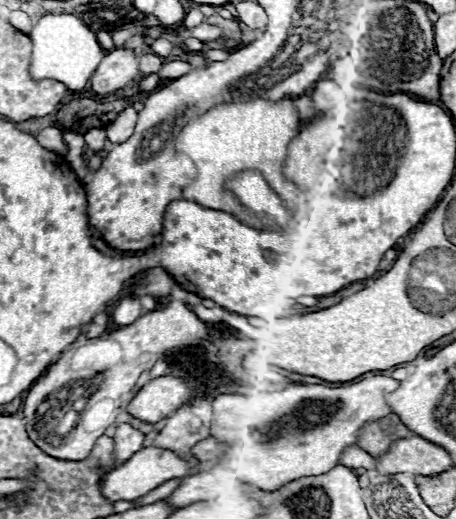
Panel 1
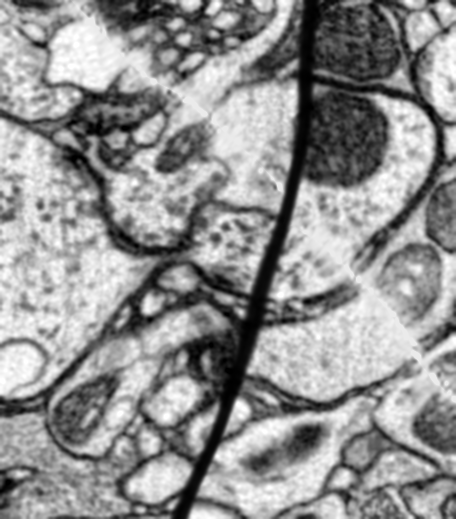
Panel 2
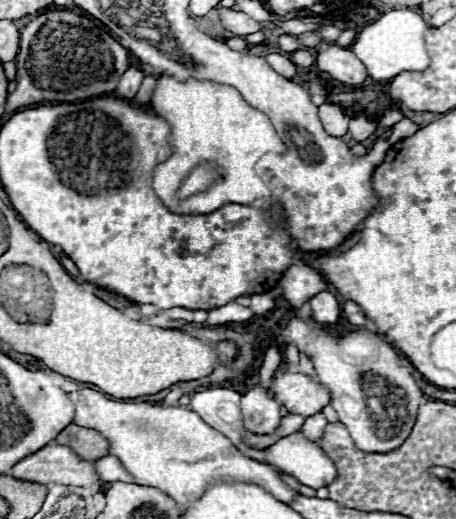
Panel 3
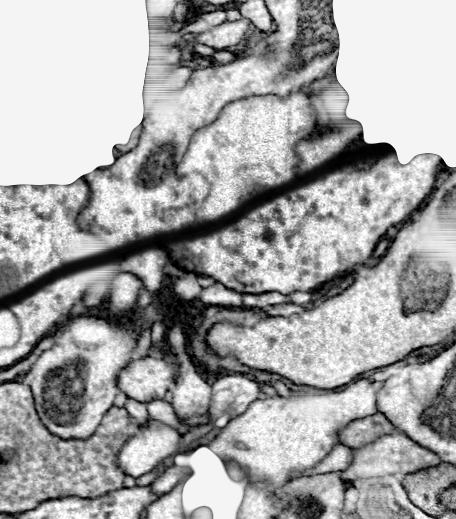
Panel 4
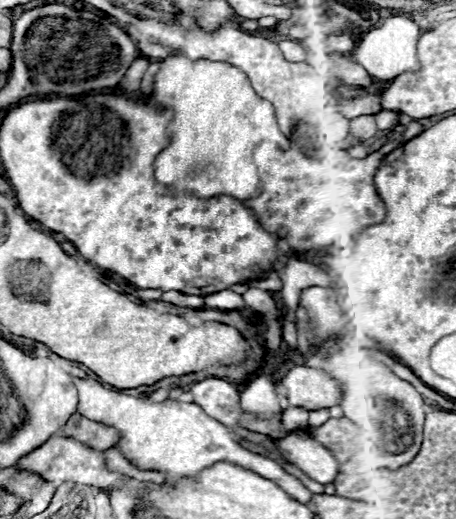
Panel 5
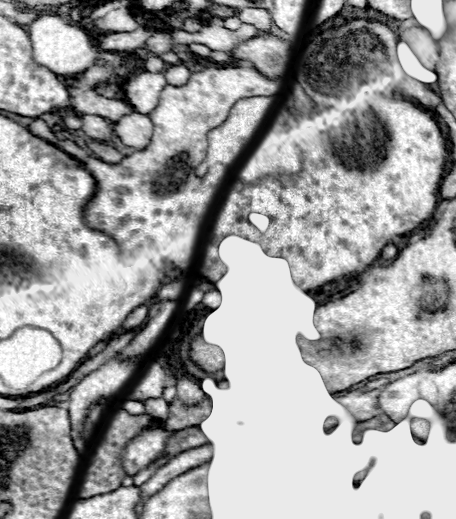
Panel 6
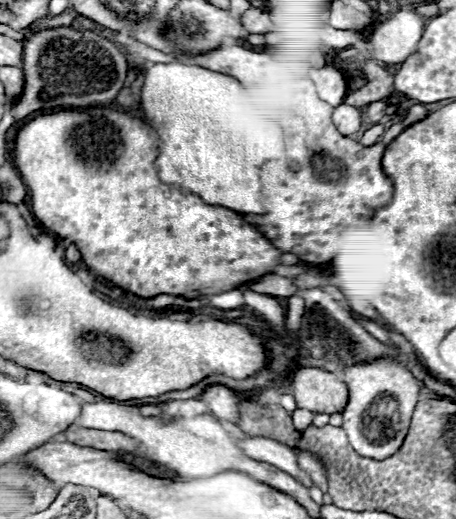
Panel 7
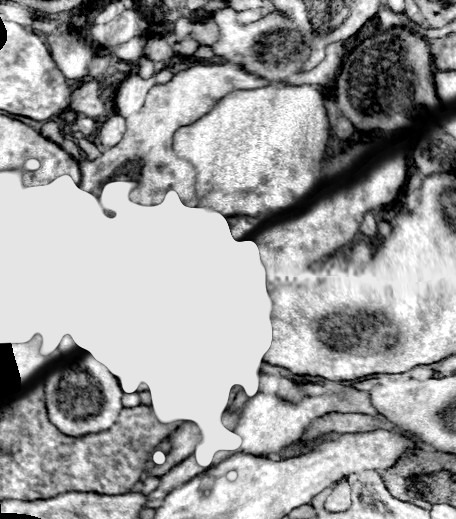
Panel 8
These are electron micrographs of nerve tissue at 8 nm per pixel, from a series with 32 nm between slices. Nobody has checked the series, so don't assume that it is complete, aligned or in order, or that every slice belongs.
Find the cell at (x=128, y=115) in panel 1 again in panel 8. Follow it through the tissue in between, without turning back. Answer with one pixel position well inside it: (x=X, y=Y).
(x=112, y=132)

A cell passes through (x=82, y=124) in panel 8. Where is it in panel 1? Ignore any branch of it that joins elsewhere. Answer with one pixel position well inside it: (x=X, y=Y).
(x=95, y=137)

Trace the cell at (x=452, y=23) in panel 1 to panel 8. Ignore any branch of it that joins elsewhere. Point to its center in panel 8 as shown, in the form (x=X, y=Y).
(x=452, y=53)

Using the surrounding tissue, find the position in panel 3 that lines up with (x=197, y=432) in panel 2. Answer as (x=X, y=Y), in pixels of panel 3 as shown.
(x=271, y=416)

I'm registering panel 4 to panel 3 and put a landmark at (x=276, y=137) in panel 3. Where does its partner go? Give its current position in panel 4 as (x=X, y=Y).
(x=186, y=155)

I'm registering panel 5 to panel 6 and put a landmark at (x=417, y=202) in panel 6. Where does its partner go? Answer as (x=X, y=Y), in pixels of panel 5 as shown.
(x=38, y=201)

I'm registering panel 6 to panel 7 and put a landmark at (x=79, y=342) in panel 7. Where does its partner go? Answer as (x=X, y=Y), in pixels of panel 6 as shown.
(x=372, y=333)

